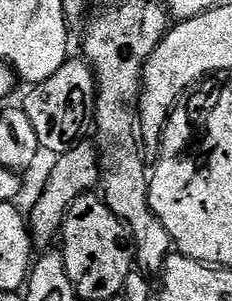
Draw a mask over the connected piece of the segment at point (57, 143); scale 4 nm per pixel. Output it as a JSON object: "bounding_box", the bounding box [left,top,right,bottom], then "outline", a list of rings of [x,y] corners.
{"bounding_box":[22,59,96,155],"outline":[[[83,59],[65,61],[50,79],[31,86],[24,97],[22,108],[26,119],[34,126],[38,143],[45,154],[59,155],[70,151],[81,140],[84,128],[89,128],[96,111],[96,75],[91,65]]]}

